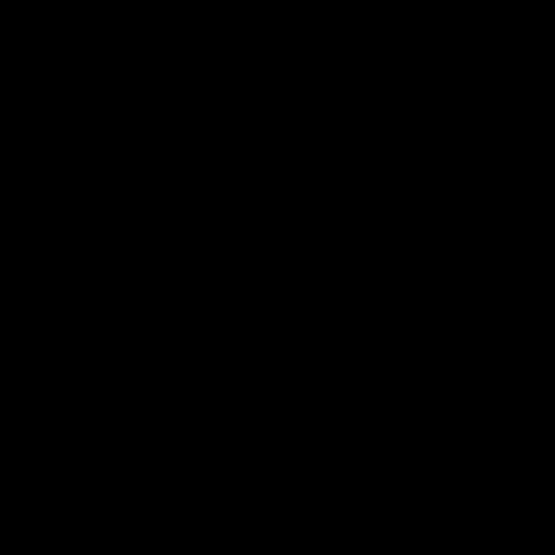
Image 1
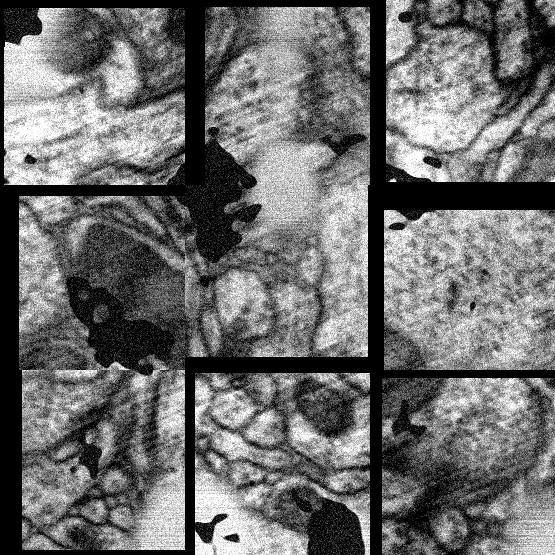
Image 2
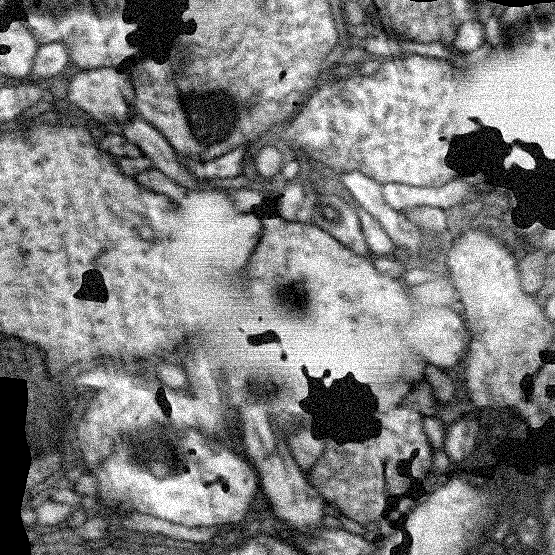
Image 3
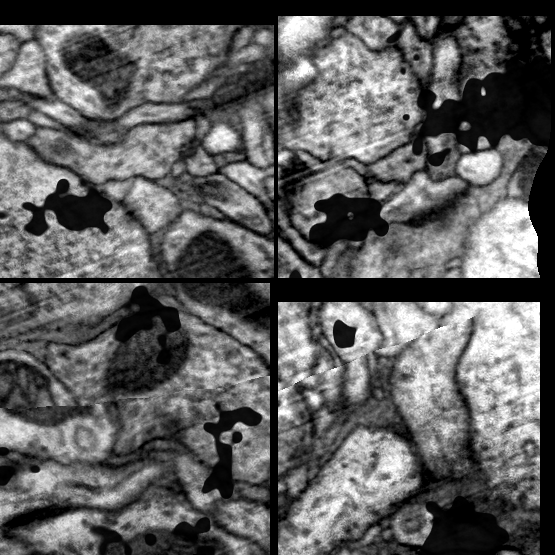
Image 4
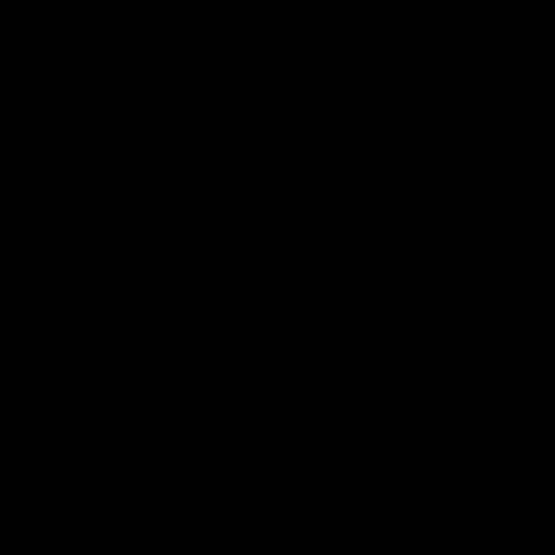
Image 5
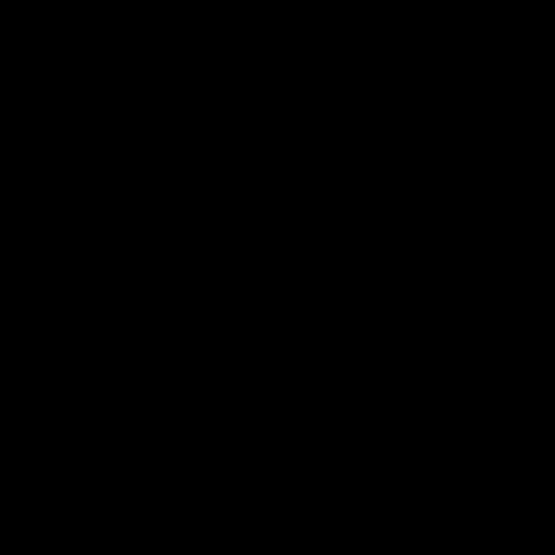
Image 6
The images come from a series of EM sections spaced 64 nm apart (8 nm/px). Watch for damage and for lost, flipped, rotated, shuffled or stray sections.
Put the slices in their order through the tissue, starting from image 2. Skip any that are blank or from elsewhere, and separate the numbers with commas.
2, 4, 3

